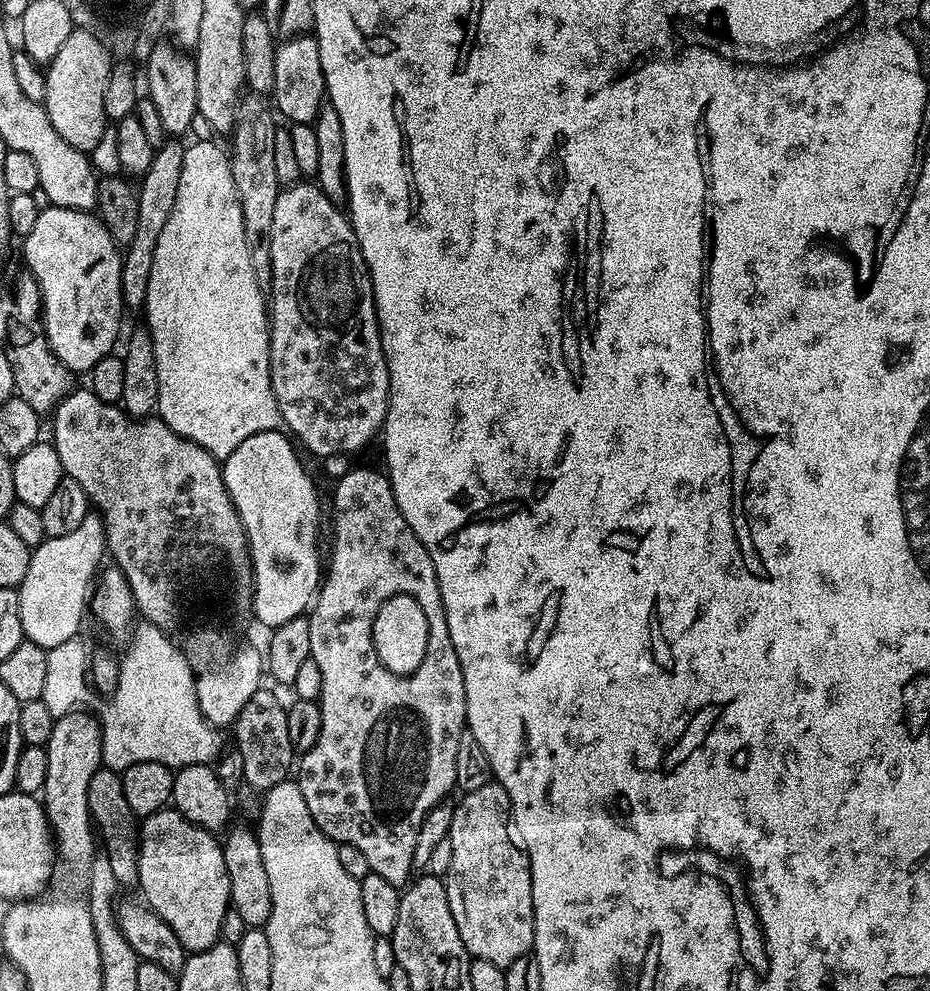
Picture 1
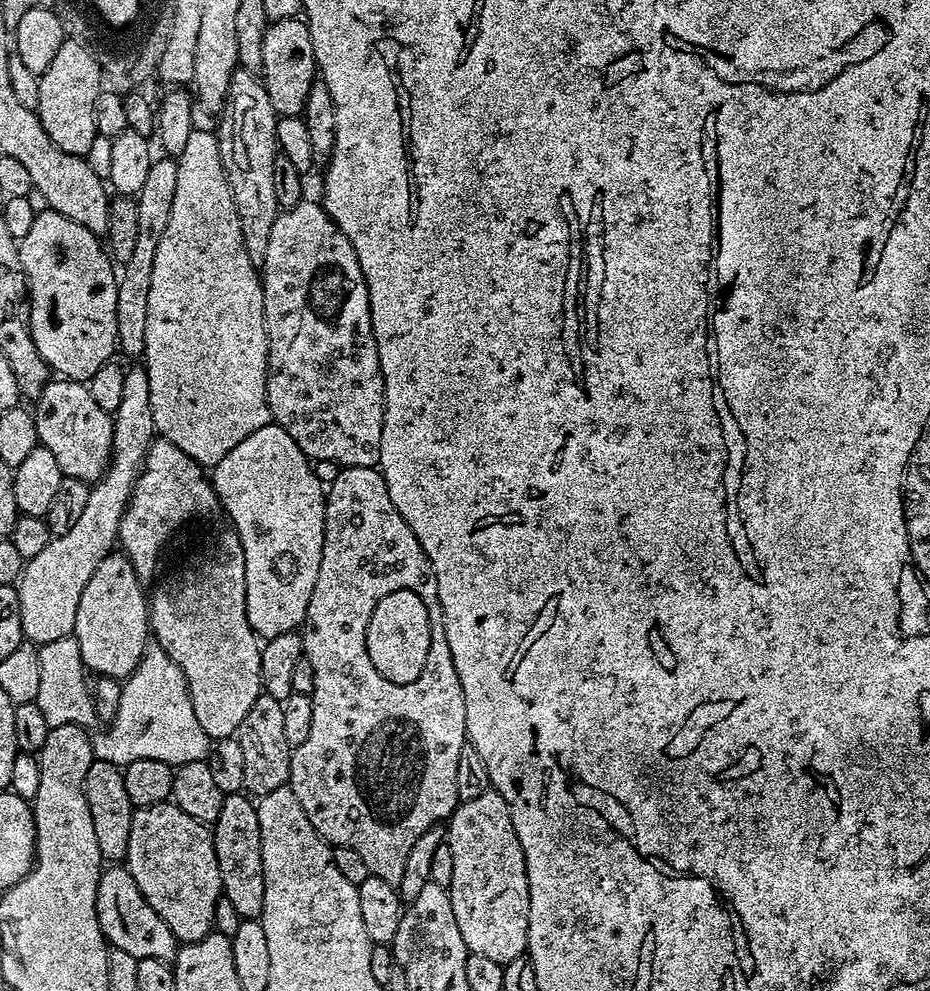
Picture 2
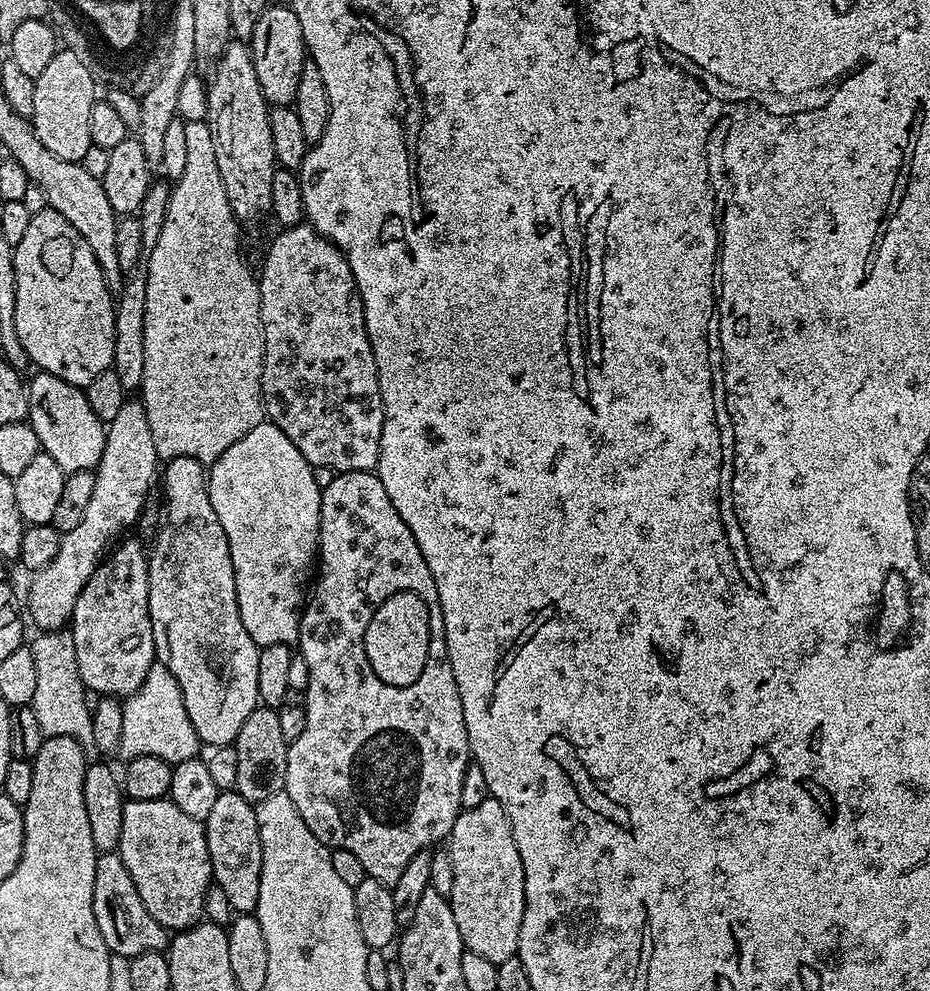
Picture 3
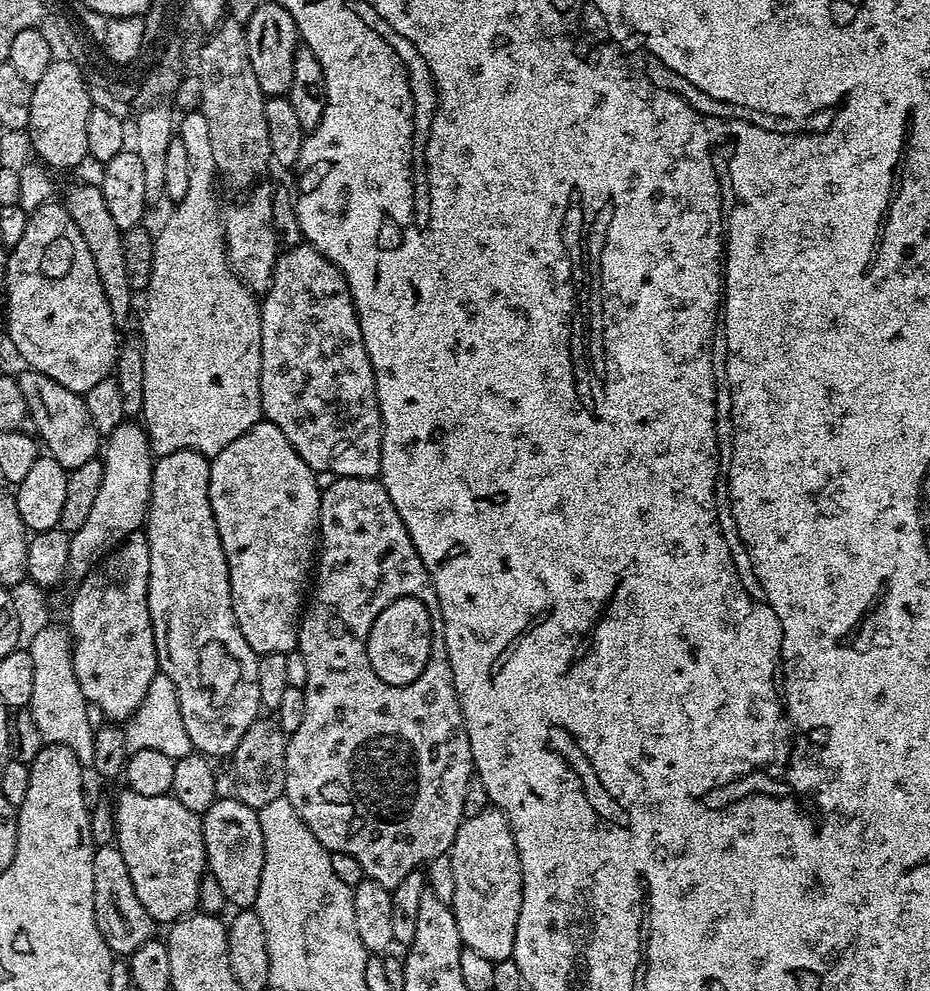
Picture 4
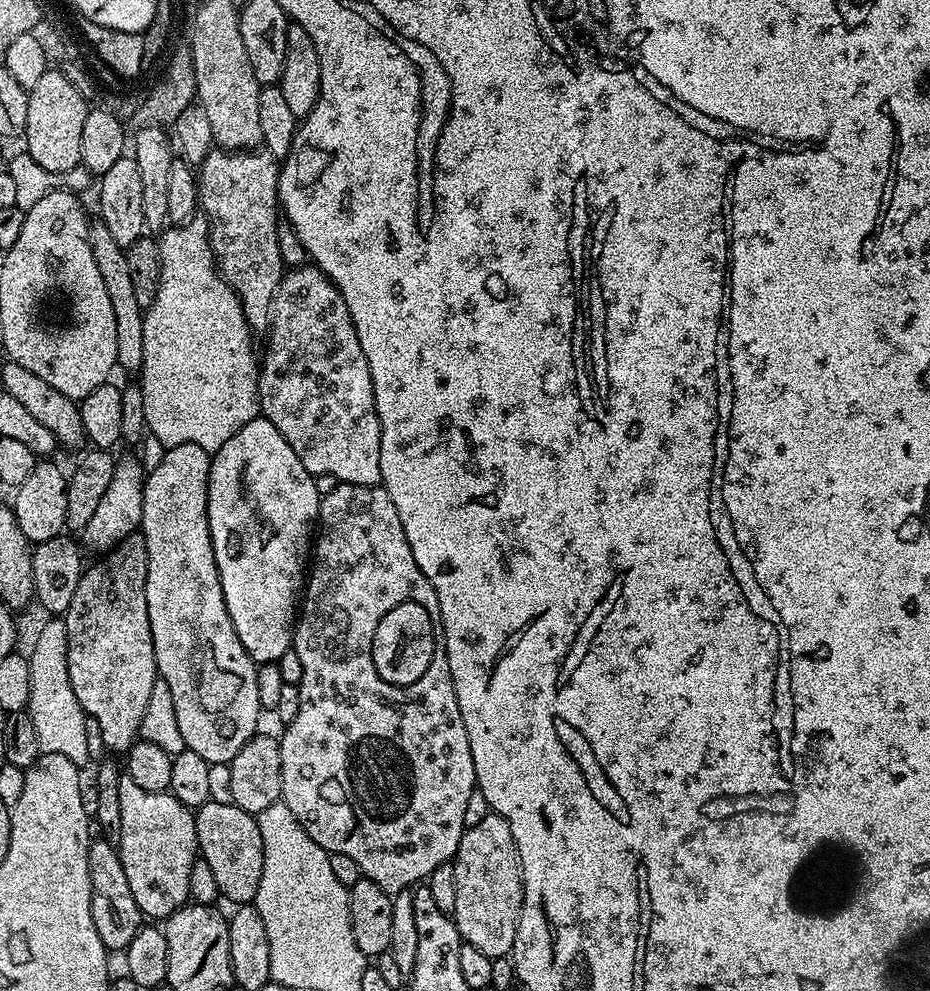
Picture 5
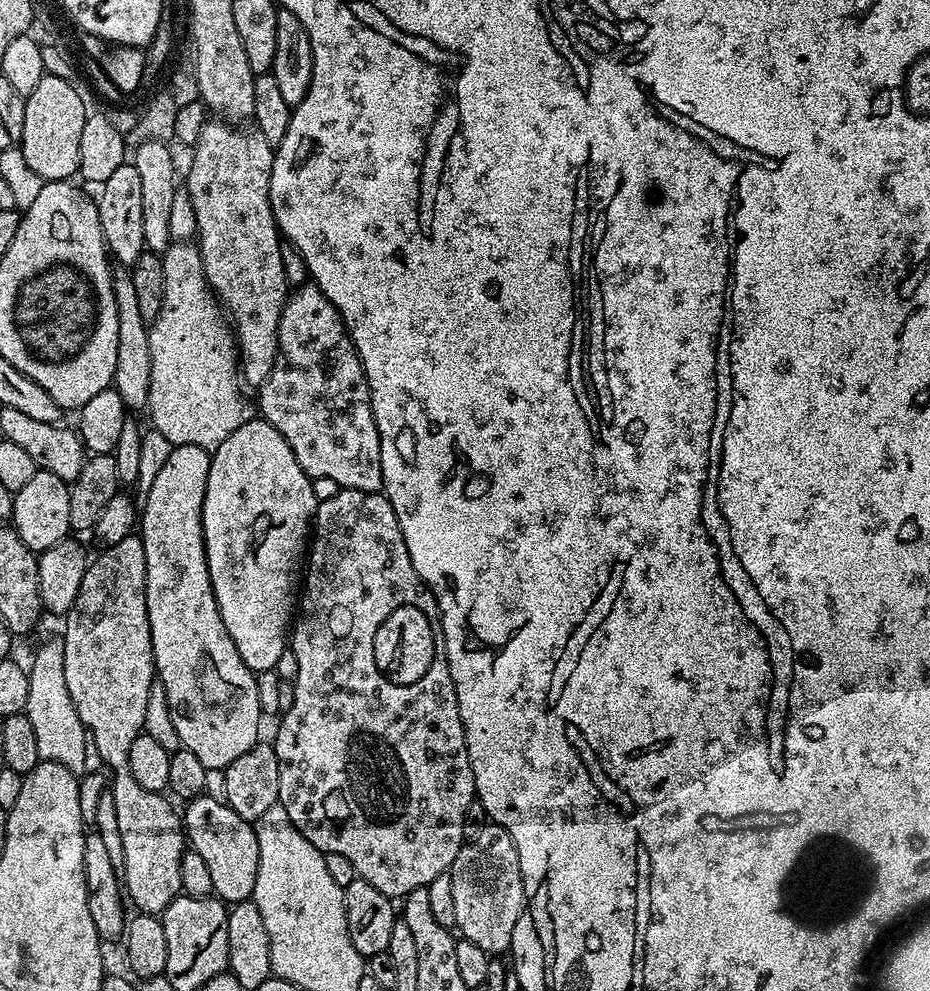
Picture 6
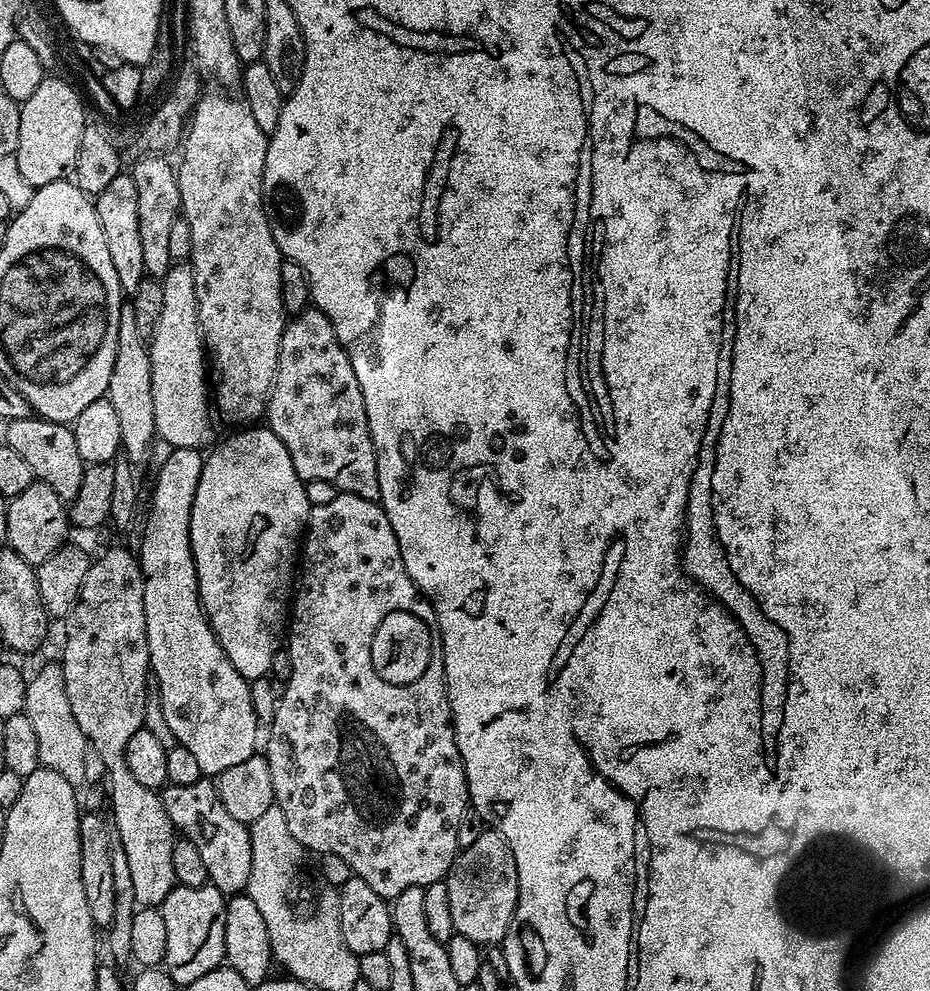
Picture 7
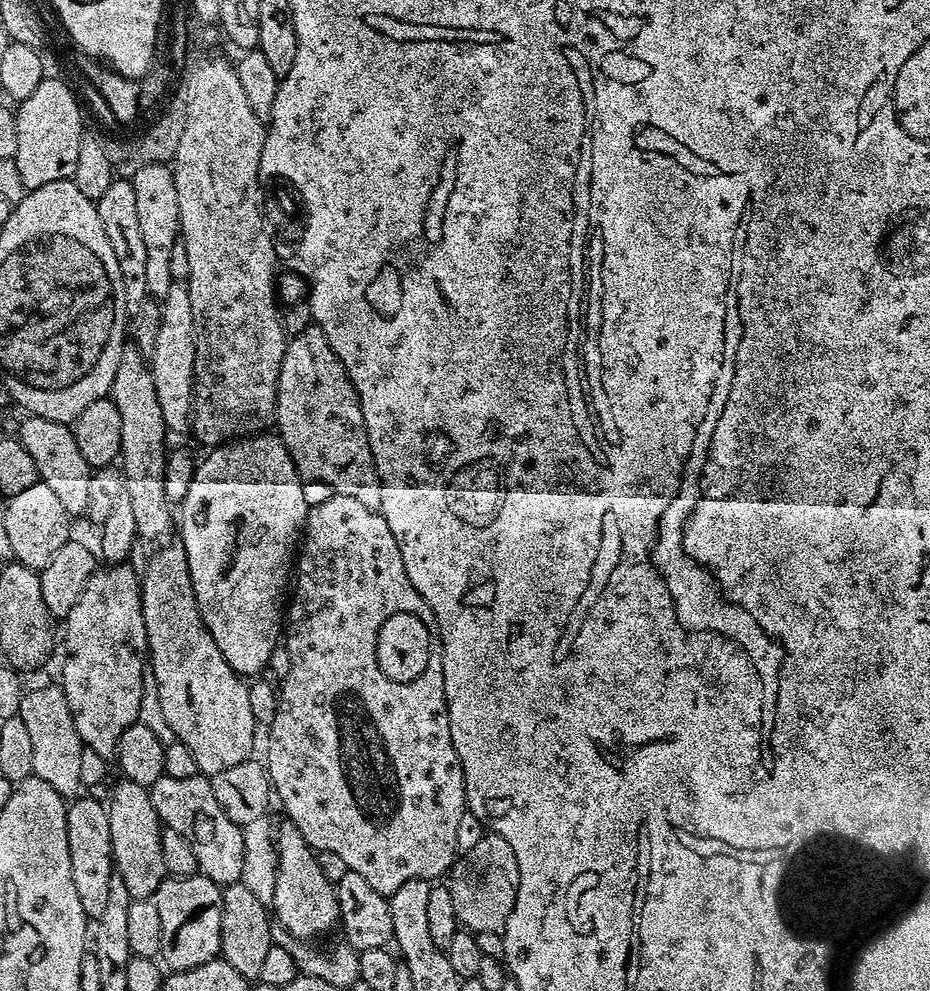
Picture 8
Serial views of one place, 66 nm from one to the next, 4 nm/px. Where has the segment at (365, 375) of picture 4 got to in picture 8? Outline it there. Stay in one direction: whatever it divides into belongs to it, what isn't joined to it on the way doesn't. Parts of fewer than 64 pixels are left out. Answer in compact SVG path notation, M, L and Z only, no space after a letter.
M315 322L285 343L274 428L305 481L325 484L335 495L355 498L362 506L380 509L382 486L362 418L360 396L346 374L346 366L342 366L326 334Z

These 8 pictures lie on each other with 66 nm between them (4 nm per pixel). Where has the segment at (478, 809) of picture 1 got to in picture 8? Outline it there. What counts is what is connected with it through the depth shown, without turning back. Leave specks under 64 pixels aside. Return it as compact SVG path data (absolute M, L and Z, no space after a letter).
M485 834L478 846L461 855L450 869L452 881L447 881L450 898L454 898L454 914L467 931L503 933L506 922L514 910L520 875L518 858L510 850L510 842L495 834Z

